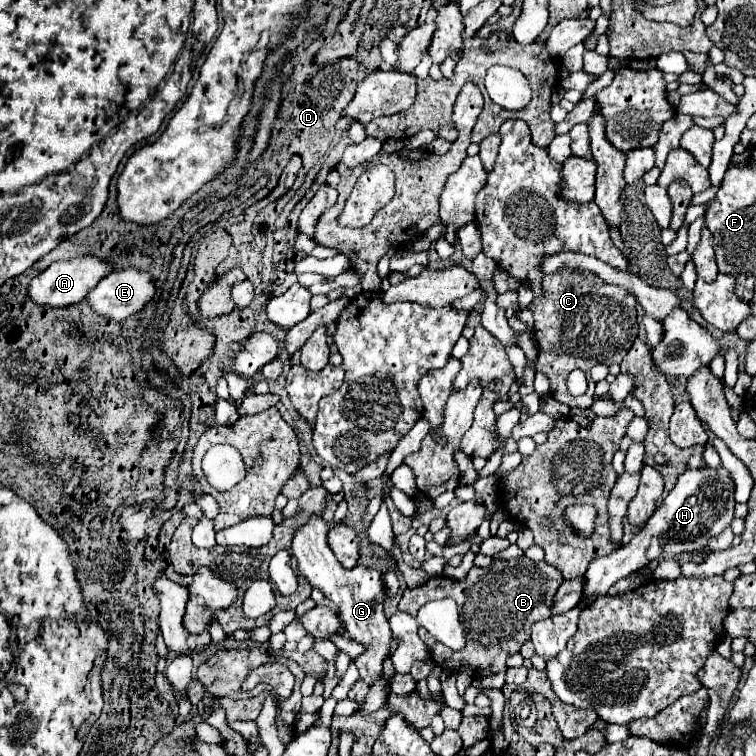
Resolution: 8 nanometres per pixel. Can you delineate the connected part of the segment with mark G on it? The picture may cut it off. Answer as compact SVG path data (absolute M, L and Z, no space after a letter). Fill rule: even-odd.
M311 515L305 525L295 529L291 553L297 557L299 573L313 587L321 589L325 597L329 597L339 607L339 617L349 639L365 647L365 651L359 657L355 657L353 663L357 665L361 679L371 687L379 679L383 679L381 667L391 647L391 629L389 629L387 617L383 615L383 603L385 603L383 579L379 571L369 567L359 565L353 569L343 569L327 545L327 531L329 531L329 525L325 523L325 519L319 515Z

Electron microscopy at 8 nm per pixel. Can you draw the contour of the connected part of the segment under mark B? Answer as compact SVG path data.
M527 557L509 559L509 561L495 559L487 569L473 567L463 581L453 581L447 577L431 577L415 589L405 589L399 601L399 609L415 617L419 607L425 605L427 601L453 597L459 605L465 639L467 639L463 651L433 647L429 645L431 641L427 639L425 643L439 667L451 669L455 673L465 671L475 679L483 679L505 671L505 661L511 655L519 653L521 645L529 639L531 625L551 615L549 607L553 603L553 595L561 585L561 581L563 575L559 575L559 571L545 561L535 563Z

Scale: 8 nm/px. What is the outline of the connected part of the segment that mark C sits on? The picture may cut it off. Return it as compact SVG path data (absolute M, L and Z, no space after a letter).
M559 269L553 275L545 275L541 281L541 295L535 295L529 303L529 311L535 317L533 335L539 345L537 369L551 381L551 397L569 407L587 409L593 403L595 381L587 377L589 387L583 395L573 397L567 391L565 379L571 369L581 369L589 375L589 369L597 363L621 363L631 343L637 339L637 301L623 287L607 285L589 271Z

